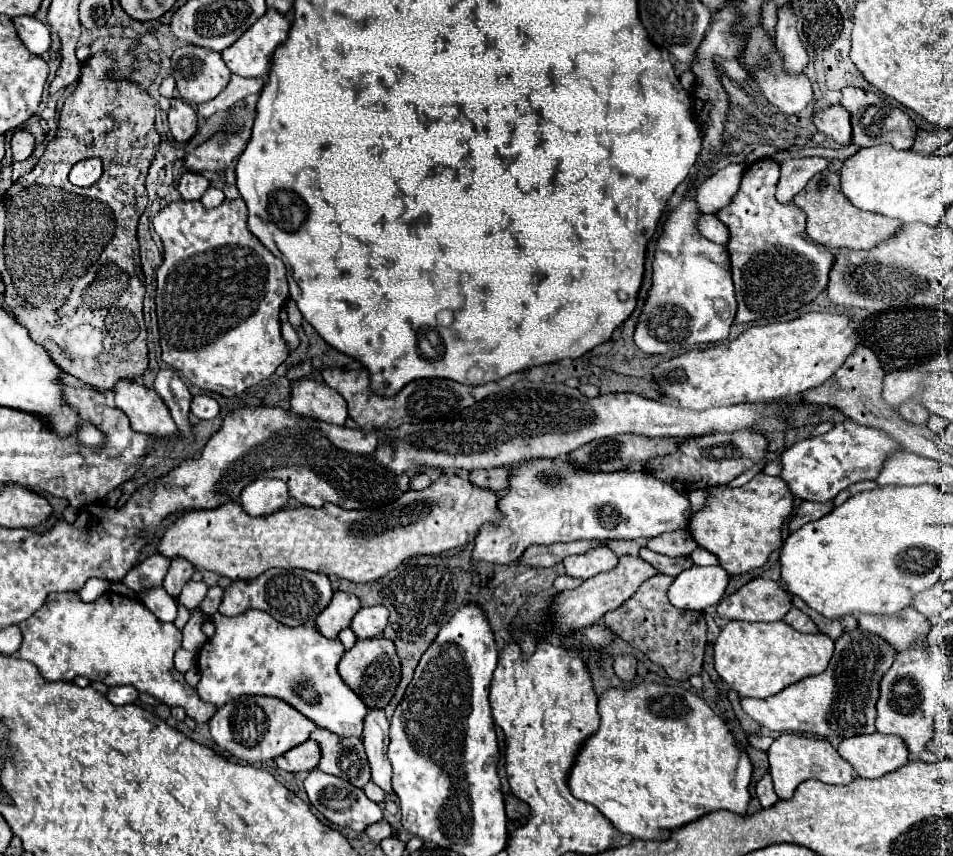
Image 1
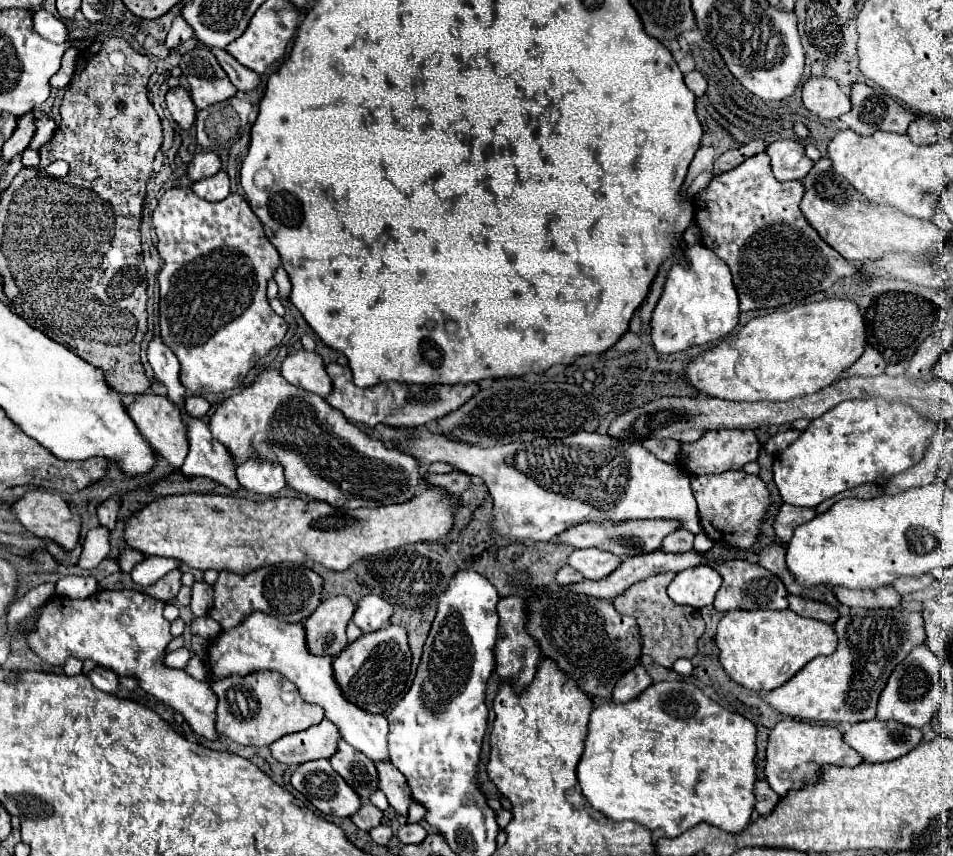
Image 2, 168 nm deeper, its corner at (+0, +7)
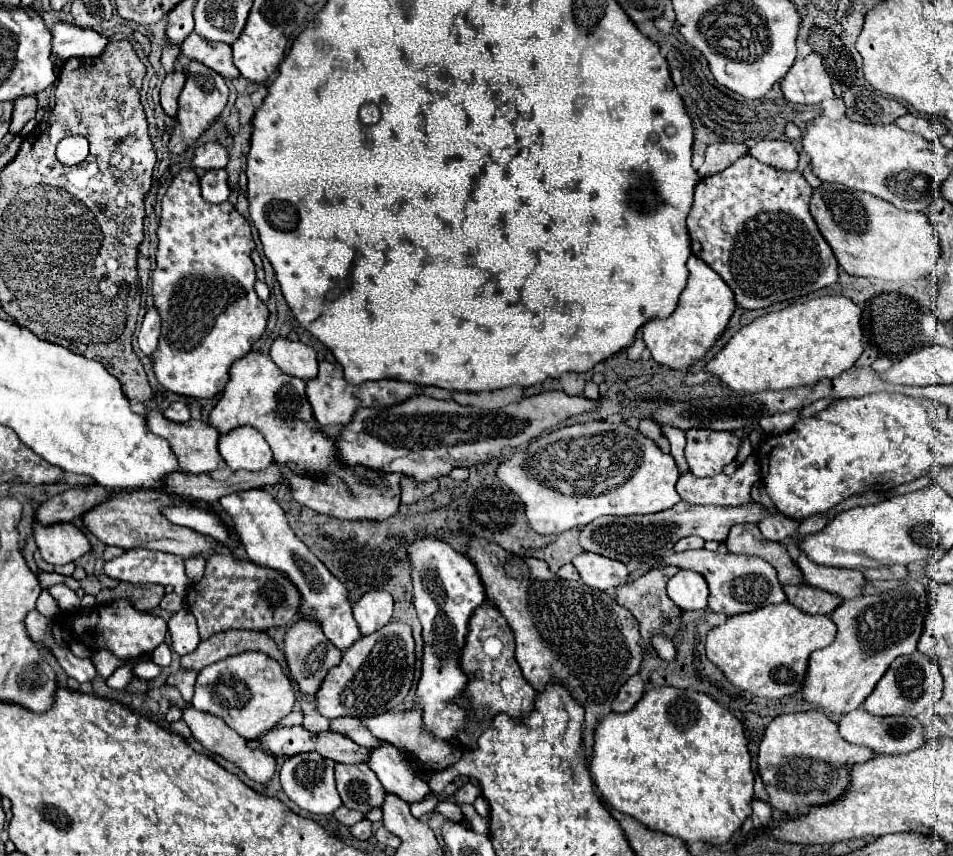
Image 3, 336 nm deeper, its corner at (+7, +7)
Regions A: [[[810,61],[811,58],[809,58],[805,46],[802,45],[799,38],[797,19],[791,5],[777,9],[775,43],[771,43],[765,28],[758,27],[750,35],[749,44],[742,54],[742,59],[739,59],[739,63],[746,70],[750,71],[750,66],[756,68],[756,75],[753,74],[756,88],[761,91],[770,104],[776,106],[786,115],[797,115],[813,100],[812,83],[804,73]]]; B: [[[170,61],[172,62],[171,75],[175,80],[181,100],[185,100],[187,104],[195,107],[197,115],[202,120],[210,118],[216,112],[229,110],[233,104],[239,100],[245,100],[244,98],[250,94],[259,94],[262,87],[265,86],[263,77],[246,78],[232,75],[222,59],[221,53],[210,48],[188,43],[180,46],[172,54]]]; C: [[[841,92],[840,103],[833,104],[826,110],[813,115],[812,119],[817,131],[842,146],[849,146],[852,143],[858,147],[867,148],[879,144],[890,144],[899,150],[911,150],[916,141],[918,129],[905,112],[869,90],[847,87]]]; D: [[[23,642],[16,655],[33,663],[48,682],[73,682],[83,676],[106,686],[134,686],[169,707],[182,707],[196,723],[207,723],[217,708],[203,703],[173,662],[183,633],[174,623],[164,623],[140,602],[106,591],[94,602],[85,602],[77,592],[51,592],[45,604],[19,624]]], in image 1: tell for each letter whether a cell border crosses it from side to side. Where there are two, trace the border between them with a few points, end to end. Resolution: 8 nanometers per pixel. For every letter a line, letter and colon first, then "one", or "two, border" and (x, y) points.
A: two, border (774, 44), (784, 70), (788, 74), (804, 74)
B: two, border (233, 75), (213, 98), (201, 103), (196, 108)
C: two, border (838, 103), (849, 114), (851, 142)
D: one

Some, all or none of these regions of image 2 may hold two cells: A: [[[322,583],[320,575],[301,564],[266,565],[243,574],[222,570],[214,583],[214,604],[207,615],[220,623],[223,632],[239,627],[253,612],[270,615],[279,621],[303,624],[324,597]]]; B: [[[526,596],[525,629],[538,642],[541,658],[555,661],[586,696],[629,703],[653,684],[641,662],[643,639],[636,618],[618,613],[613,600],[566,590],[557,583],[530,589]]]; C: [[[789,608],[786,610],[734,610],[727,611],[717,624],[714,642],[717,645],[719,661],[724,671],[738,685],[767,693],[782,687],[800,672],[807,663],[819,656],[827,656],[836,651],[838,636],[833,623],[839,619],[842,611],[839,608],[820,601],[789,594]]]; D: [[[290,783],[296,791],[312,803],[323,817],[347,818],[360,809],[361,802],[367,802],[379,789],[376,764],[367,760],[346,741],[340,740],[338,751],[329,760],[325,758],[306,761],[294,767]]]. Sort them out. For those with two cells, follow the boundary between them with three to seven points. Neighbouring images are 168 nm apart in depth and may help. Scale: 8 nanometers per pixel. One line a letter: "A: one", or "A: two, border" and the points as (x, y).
A: one
B: two, border (640, 662), (616, 682), (610, 698)
C: two, border (789, 609), (801, 616), (823, 620), (832, 625)
D: two, border (329, 760), (333, 770), (342, 777), (361, 801)

